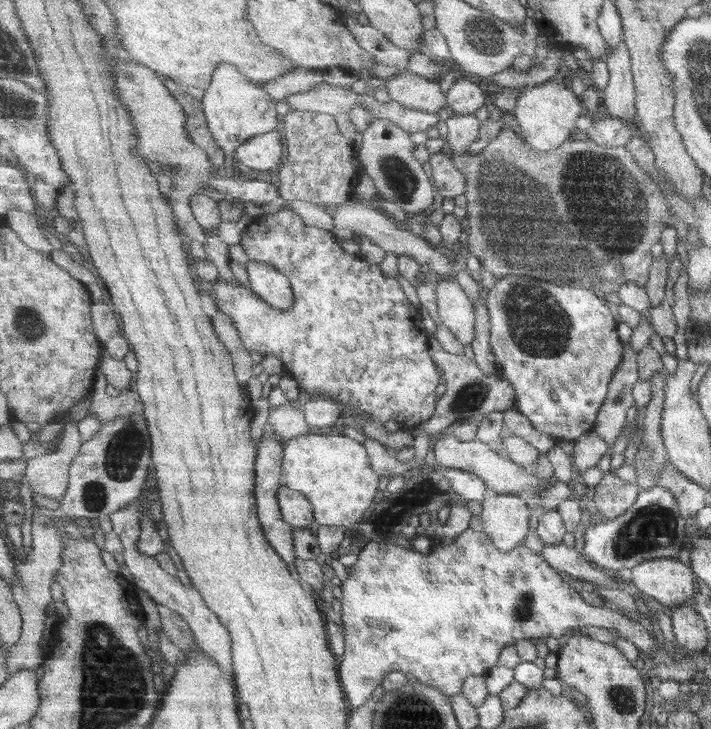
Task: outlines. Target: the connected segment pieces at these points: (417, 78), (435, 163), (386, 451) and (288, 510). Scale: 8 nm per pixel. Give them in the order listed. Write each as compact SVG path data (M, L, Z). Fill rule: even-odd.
M409 70L385 80L383 87L391 100L413 110L439 114L441 108L448 104L446 94L441 92L437 80L428 79Z
M435 153L430 156L432 180L438 192L447 198L466 193L466 176L457 168L452 156Z
M366 437L364 445L370 455L372 466L379 477L390 479L393 476L407 476L412 464L397 460L393 451L377 439Z
M283 485L279 489L278 499L283 518L294 528L309 528L313 522L316 522L313 505L302 492Z

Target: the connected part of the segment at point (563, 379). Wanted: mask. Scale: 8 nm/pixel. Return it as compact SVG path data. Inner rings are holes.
M515 276L515 278L501 278L497 282L497 286L493 286L490 290L484 292L485 303L488 306L491 318L491 336L490 344L493 354L497 360L498 374L511 384L511 388L515 389L515 409L519 410L525 418L529 418L529 422L533 426L549 434L556 440L576 441L583 434L594 430L596 422L604 403L607 401L610 393L610 385L615 377L615 372L623 363L623 350L625 344L621 342L619 334L617 334L618 317L616 317L610 306L601 298L587 288L571 288L571 286L557 286L551 282L543 282L543 280L535 280L535 278L523 278L523 276Z

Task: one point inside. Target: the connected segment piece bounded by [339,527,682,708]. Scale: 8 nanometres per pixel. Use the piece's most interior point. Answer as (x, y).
(401, 610)

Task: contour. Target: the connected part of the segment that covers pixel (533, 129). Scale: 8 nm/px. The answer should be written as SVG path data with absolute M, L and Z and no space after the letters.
M550 79L537 86L521 88L515 116L528 145L547 152L559 148L575 130L579 116L586 113L579 96L565 83Z

